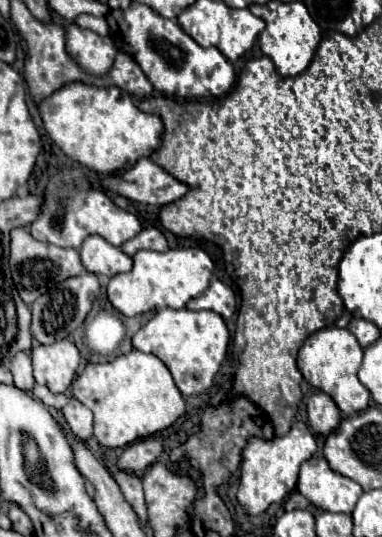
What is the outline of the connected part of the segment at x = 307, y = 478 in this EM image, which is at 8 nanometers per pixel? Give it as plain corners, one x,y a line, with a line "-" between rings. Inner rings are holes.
311,457
301,465
297,489
317,509
345,515
353,513
363,493
359,483
331,471
323,457

